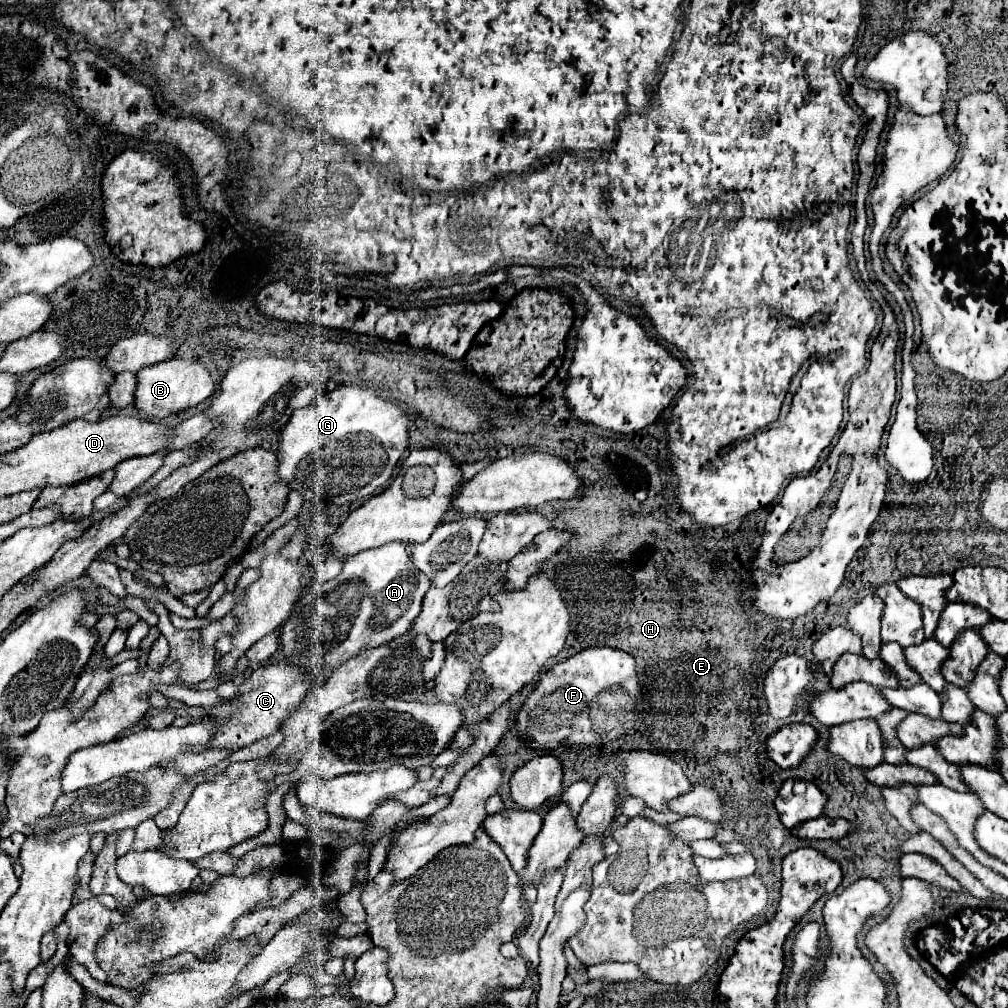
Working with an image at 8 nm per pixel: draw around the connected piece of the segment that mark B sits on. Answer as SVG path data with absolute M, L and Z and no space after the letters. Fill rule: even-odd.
M179 357L171 361L163 361L159 365L143 367L137 373L137 381L139 383L135 391L135 405L155 419L163 419L183 409L195 407L215 393L215 381L211 373L201 363L191 359L179 359Z

